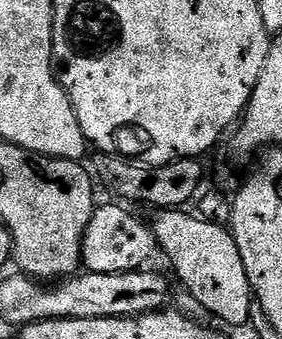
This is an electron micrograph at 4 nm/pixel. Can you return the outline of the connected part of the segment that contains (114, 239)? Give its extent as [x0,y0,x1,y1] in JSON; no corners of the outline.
[82,203,159,273]

